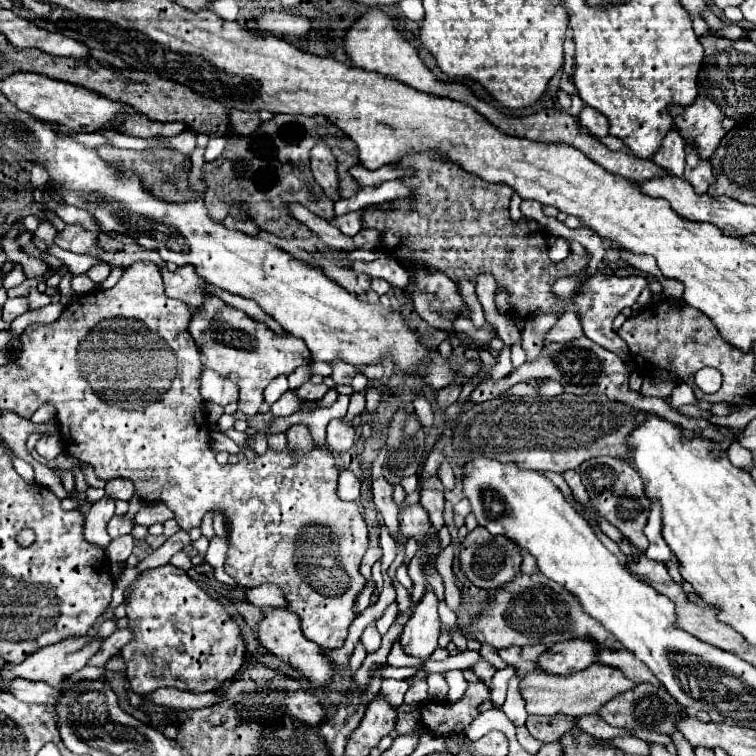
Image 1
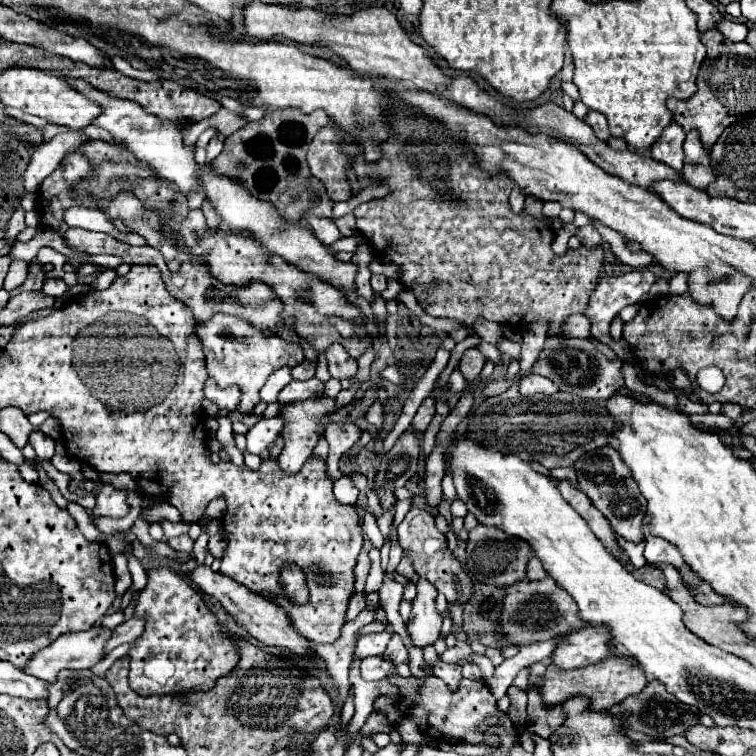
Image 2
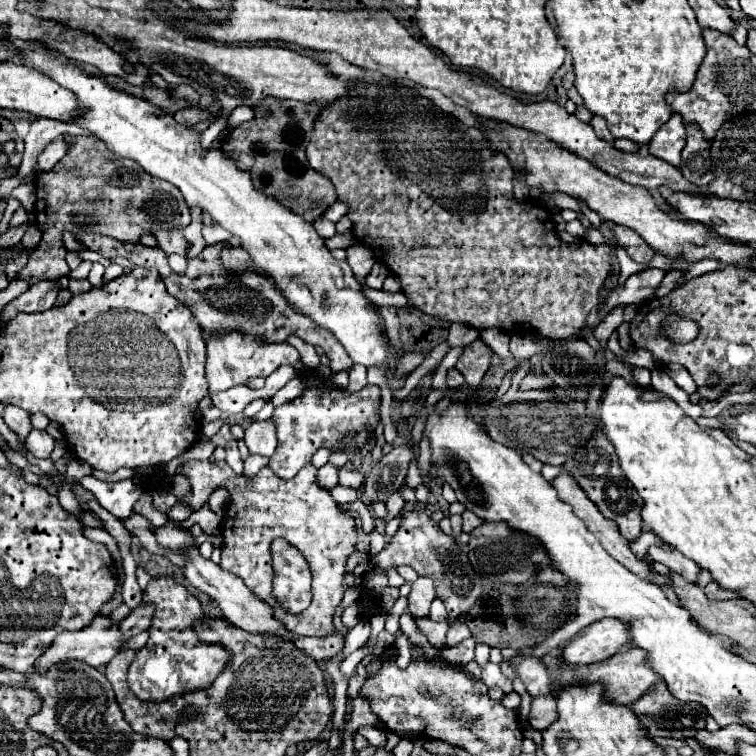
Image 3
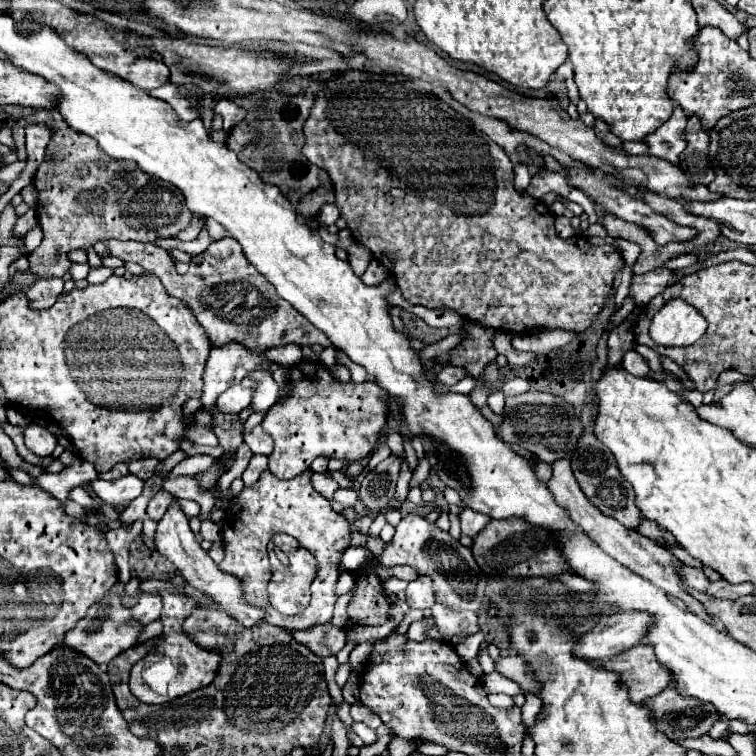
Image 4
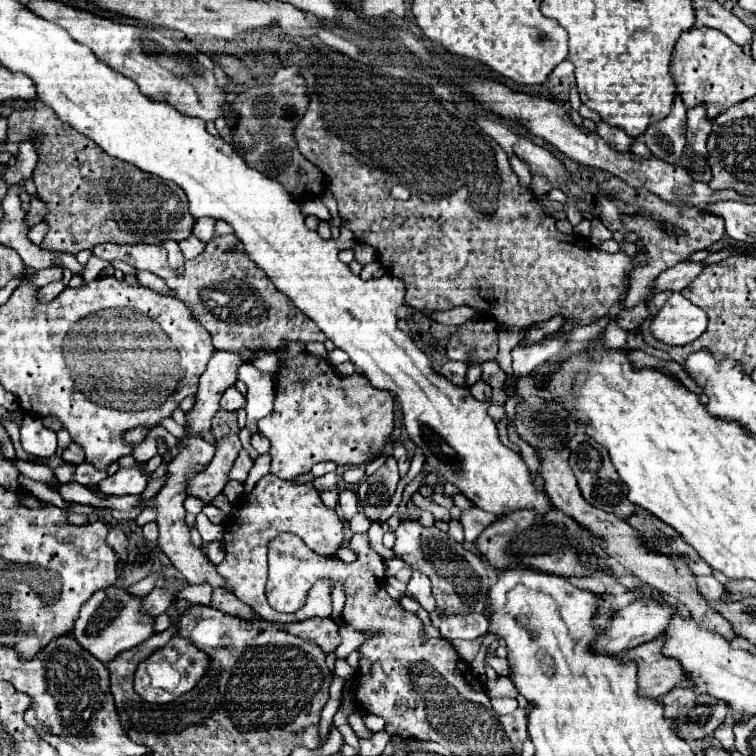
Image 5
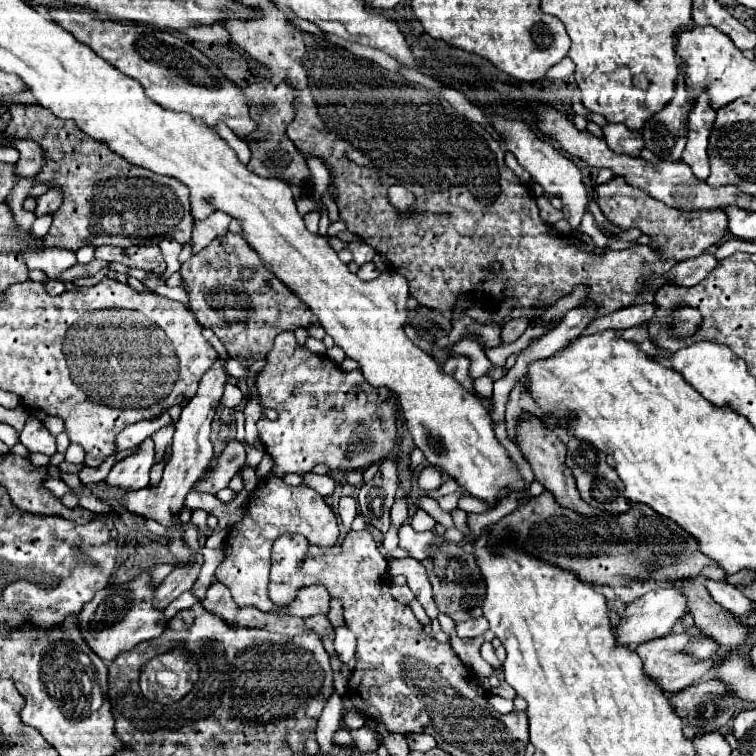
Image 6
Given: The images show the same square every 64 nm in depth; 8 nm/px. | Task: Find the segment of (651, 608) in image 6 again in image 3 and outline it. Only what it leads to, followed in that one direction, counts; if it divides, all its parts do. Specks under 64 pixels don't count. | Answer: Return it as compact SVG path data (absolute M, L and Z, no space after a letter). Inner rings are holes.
M620 618L598 620L564 646L562 658L572 666L602 662L630 644L628 628L628 622L622 622Z

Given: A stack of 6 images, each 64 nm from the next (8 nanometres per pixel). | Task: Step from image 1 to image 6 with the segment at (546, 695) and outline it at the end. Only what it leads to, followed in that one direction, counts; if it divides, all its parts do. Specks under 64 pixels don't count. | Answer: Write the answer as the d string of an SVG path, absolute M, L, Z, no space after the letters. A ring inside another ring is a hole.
M694 628L694 634L666 634L662 638L656 638L656 640L648 640L644 644L638 644L636 646L636 654L642 658L644 662L644 668L646 672L656 678L660 684L664 684L664 690L670 692L670 694L676 694L678 690L684 690L686 686L692 686L694 682L700 682L702 678L708 676L708 672L714 668L714 662L710 660L696 660L692 654L686 654L684 648L686 644L690 642L690 636L692 638L710 638L708 634L704 634L702 630L696 630Z

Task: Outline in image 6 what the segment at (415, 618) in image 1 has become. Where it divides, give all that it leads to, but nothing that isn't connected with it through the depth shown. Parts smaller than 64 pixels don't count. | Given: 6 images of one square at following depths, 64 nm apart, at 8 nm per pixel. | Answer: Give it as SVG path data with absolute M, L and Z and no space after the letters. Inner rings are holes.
M400 558L390 562L390 574L402 574L408 580L408 586L412 588L412 592L416 594L418 602L424 606L426 614L434 620L438 616L438 608L436 602L432 598L432 586L428 582L428 574L424 570L424 566L420 562L416 562L416 558Z

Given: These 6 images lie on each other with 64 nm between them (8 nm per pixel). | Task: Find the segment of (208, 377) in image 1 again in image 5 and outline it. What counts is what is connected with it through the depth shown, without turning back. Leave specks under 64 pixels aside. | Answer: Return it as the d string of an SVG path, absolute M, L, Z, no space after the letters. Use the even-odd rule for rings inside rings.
M228 388L220 400L222 410L238 410L244 406L244 396L238 392L238 388Z

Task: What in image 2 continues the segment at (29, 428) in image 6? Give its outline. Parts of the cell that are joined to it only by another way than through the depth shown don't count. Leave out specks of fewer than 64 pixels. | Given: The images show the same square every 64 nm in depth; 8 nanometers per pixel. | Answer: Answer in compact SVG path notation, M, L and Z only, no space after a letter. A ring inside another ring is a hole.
M40 430L32 432L28 442L32 444L32 448L36 450L36 456L40 460L50 460L54 456L54 440L50 436L46 436L44 432L40 432Z

